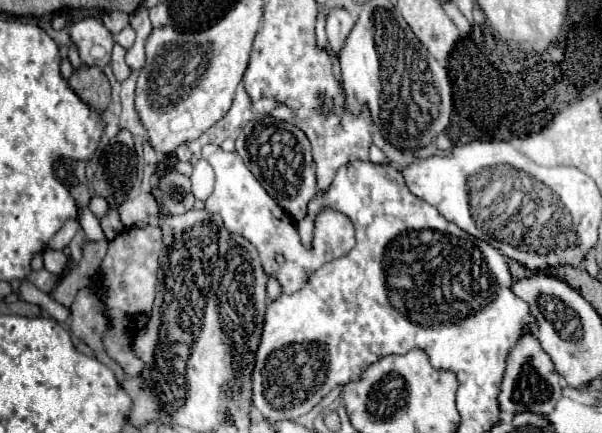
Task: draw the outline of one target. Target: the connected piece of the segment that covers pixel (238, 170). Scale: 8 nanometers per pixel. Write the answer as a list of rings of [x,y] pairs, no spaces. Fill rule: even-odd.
[[[205,145],[203,157],[211,163],[211,167],[215,171],[215,191],[205,201],[205,209],[209,213],[221,215],[223,225],[229,233],[241,235],[257,247],[265,275],[275,277],[279,281],[283,293],[295,293],[295,291],[303,289],[307,285],[311,273],[315,273],[321,265],[329,263],[331,259],[347,255],[351,251],[351,247],[355,245],[355,231],[353,231],[351,221],[337,221],[335,229],[331,231],[333,233],[331,247],[313,247],[313,251],[307,251],[301,245],[293,217],[289,213],[285,213],[275,203],[275,199],[263,189],[263,185],[255,179],[255,175],[247,169],[247,165],[243,165],[243,159],[239,157],[237,151],[227,153],[219,145]],[[277,253],[281,253],[285,257],[283,265],[275,263]]]

